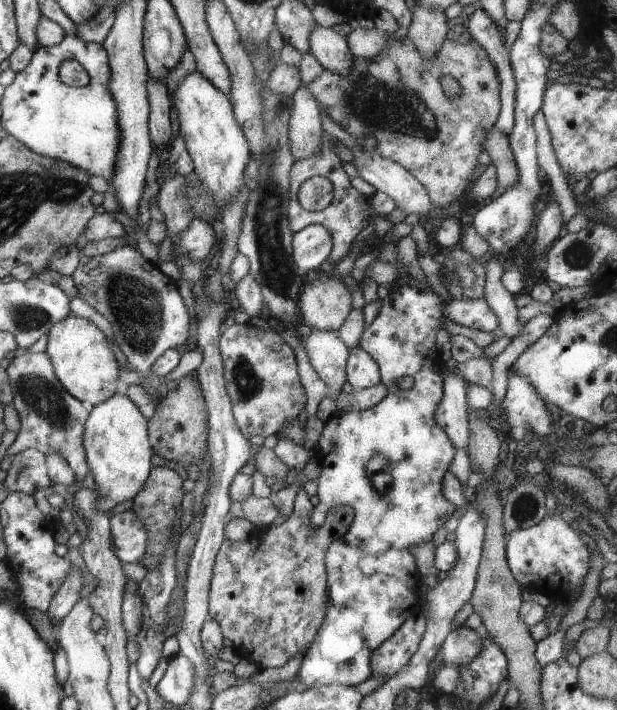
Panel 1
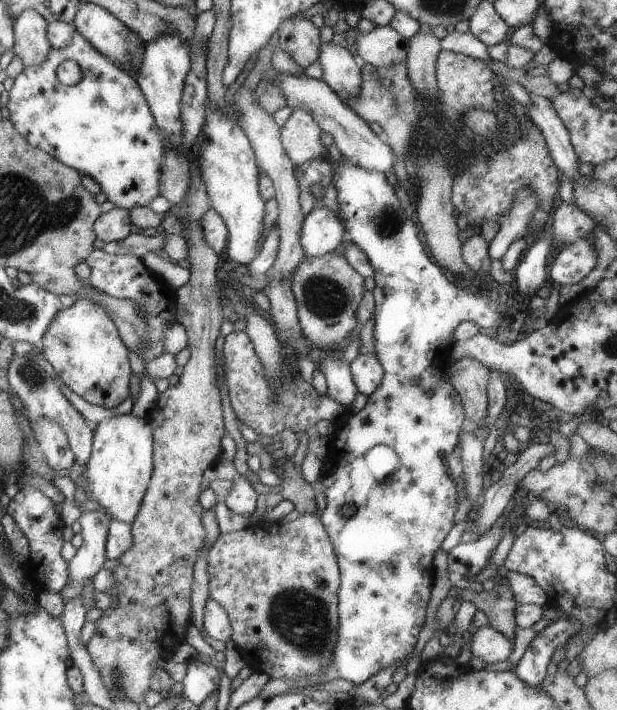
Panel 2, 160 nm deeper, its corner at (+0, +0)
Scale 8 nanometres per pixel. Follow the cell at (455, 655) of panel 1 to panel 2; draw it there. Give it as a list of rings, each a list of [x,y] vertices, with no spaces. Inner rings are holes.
[[[493,627],[478,628],[471,633],[469,647],[473,662],[481,664],[506,660],[511,654],[512,640]]]

